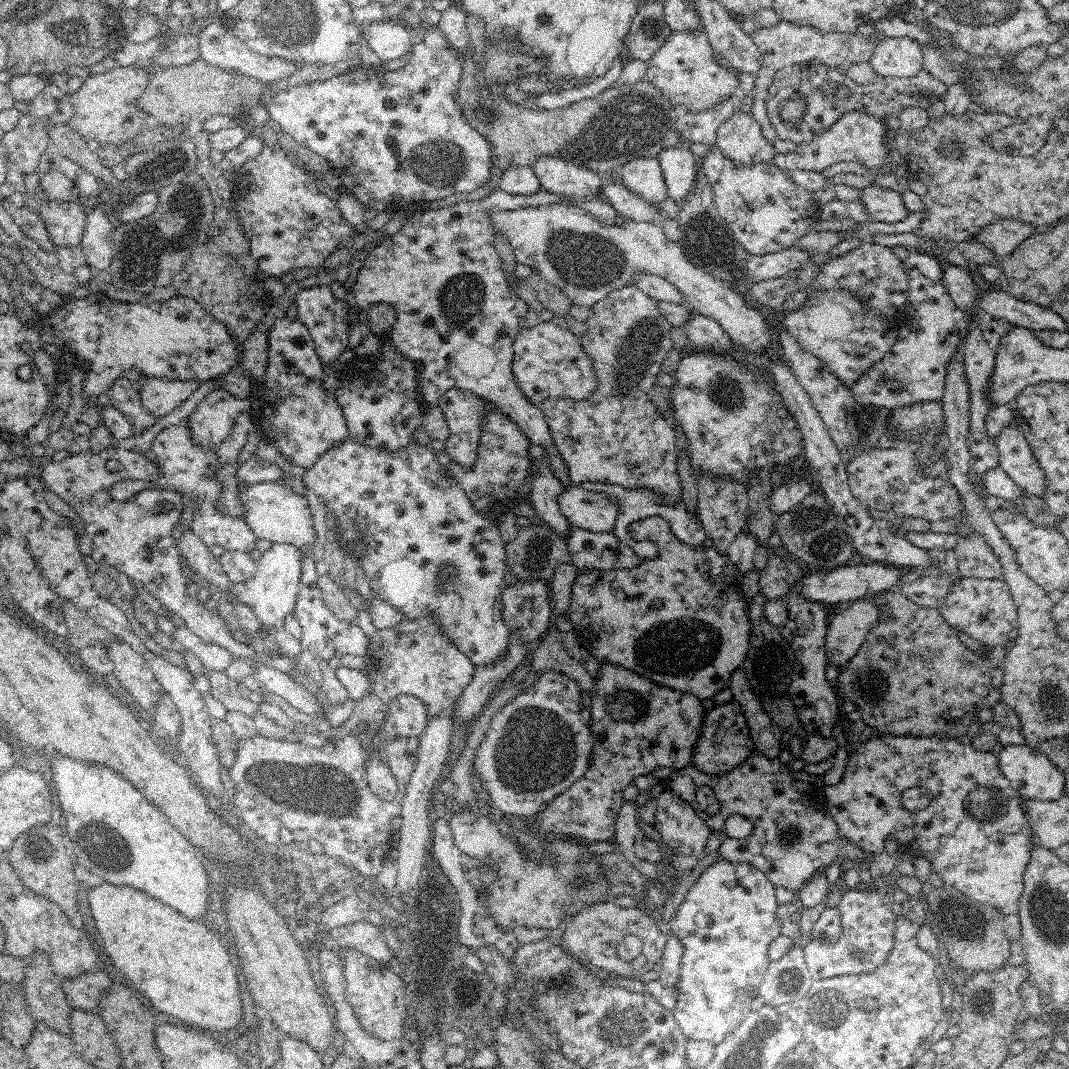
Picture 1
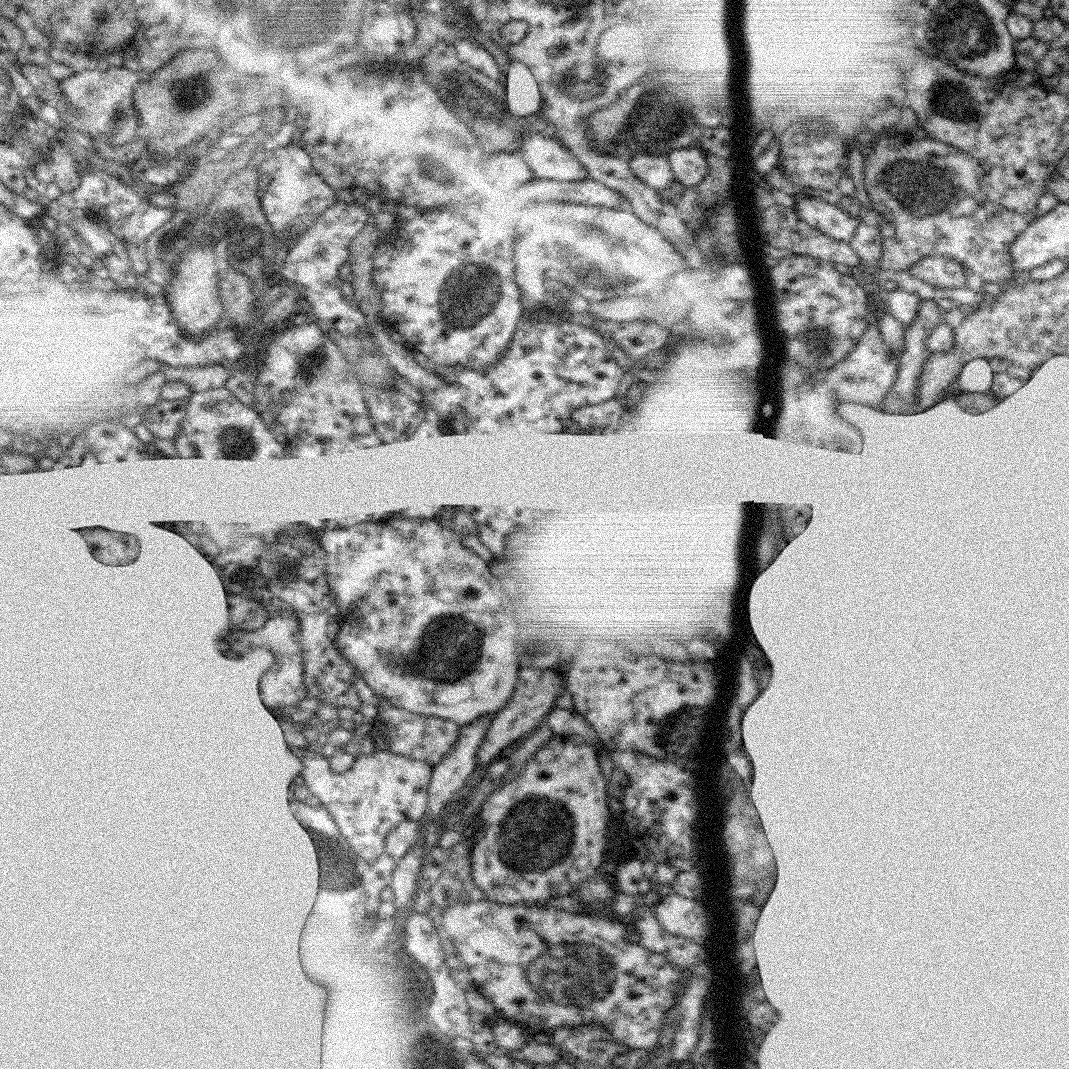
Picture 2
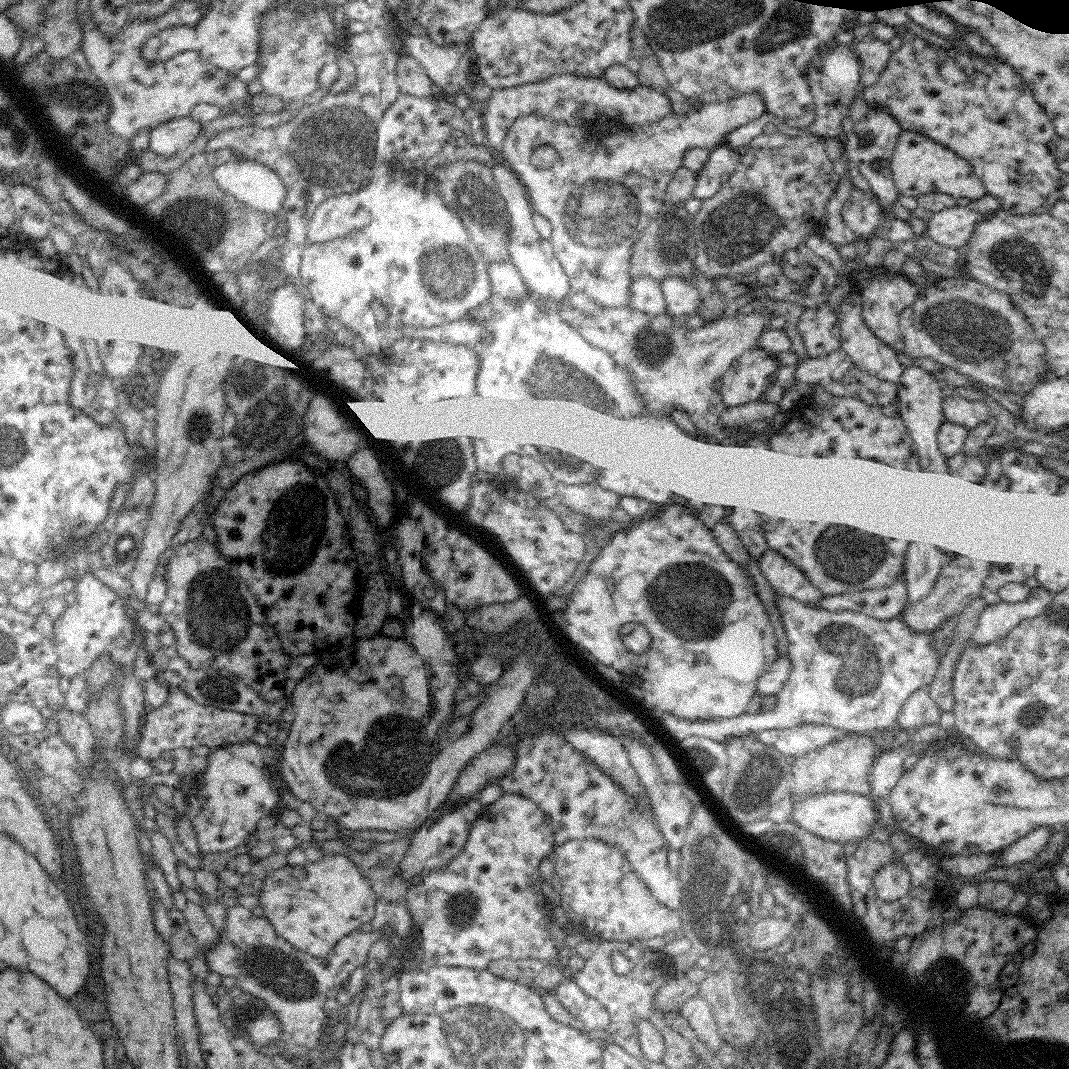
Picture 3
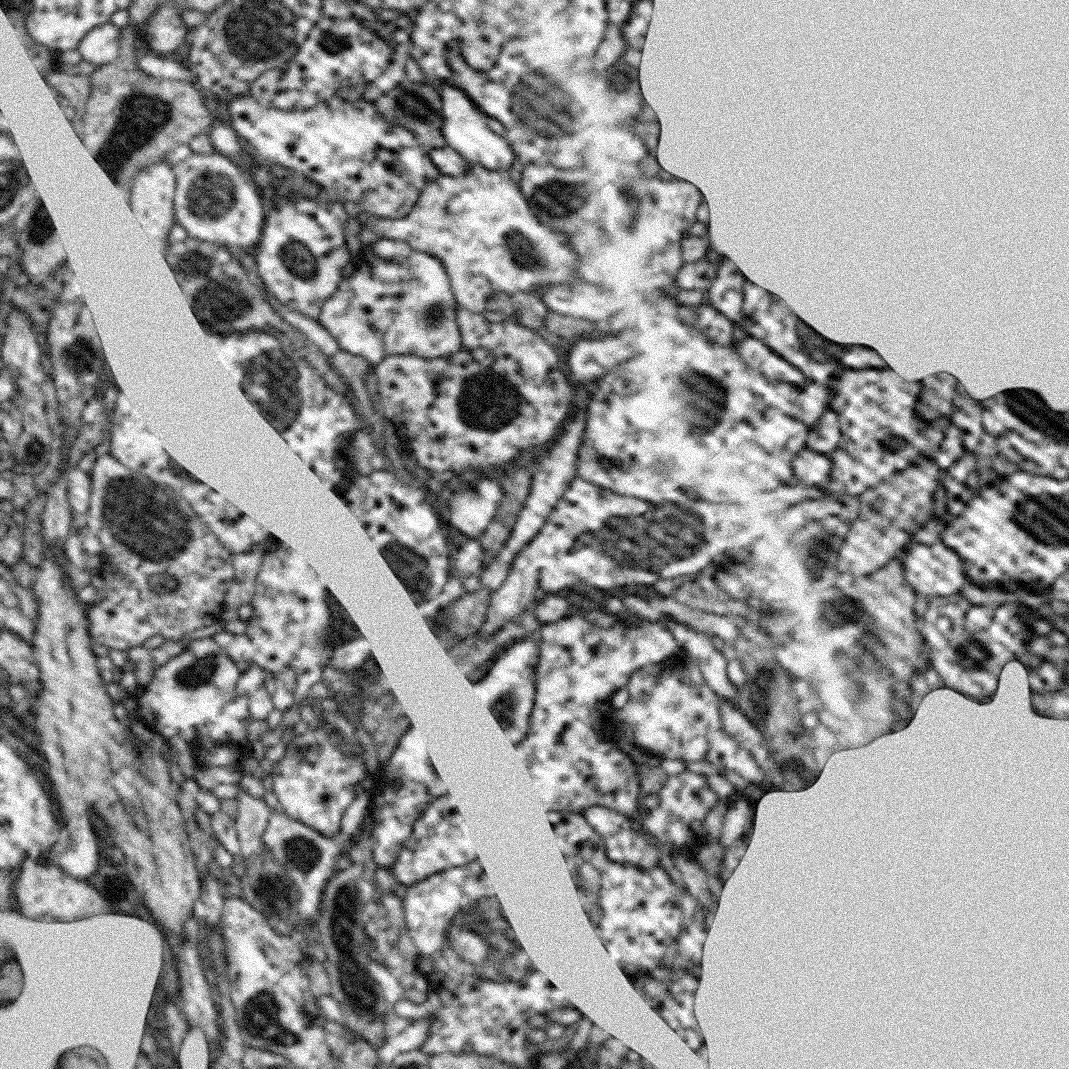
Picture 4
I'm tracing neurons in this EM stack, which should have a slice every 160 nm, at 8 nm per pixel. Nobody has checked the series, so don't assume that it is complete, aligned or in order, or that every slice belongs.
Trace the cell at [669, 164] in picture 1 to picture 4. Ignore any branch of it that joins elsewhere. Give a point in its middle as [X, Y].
[621, 142]

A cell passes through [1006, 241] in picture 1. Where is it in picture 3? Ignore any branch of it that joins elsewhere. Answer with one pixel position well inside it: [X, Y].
[968, 413]

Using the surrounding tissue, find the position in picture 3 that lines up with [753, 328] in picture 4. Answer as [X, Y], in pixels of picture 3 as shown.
[765, 538]

